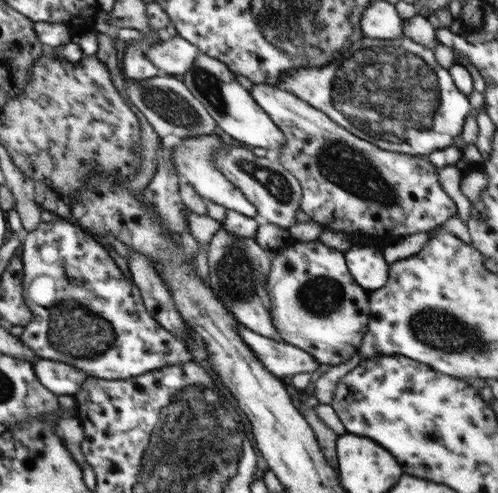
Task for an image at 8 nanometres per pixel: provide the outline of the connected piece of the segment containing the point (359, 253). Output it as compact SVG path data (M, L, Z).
M356 245L345 252L345 261L354 280L370 293L382 288L389 277L389 264L382 251L370 245Z

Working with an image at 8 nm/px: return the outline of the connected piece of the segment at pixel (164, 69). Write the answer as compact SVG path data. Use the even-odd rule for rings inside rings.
M176 35L161 43L145 48L145 57L159 68L162 74L181 77L191 66L199 48Z

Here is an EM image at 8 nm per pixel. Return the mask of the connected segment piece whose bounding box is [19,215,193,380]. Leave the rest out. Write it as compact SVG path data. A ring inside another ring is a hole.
M57 217L53 222L40 221L38 226L26 235L24 242L22 242L19 251L21 261L23 262L22 286L23 286L23 299L33 312L33 317L26 327L22 335L19 337L20 341L26 347L34 350L39 359L56 360L56 362L64 362L70 366L76 366L78 370L85 372L90 377L103 378L104 380L118 380L129 379L132 376L137 377L150 371L156 371L172 365L184 365L184 363L191 362L193 356L190 354L188 347L176 336L166 331L145 309L142 298L140 298L139 288L132 284L133 279L128 280L122 270L114 264L114 260L108 256L108 252L104 250L104 246L100 246L90 234L86 234L84 230L80 230L74 223L66 221L62 217Z

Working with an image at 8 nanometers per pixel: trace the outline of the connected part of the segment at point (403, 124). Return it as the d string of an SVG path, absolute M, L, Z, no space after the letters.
M405 35L393 39L364 37L356 42L356 48L358 50L350 50L346 58L342 58L336 72L334 62L320 68L294 66L282 74L276 86L321 110L348 133L382 150L426 156L432 151L453 145L461 137L466 117L472 109L468 95L458 90L449 70L438 64L431 48Z

